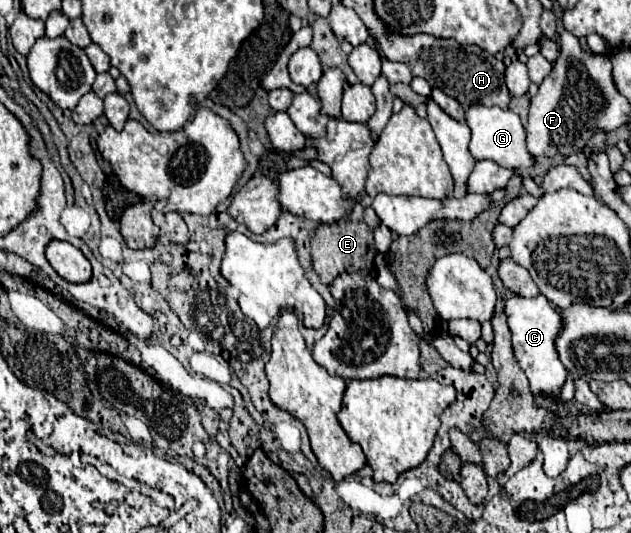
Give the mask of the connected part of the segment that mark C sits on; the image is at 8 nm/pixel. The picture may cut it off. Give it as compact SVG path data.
M511 297L505 305L507 313L507 323L511 329L511 341L513 341L513 351L515 357L525 371L529 379L529 387L533 395L539 395L541 391L549 391L553 395L559 393L561 385L567 381L567 369L561 365L557 351L555 351L555 337L561 331L561 315L559 311L543 297Z

